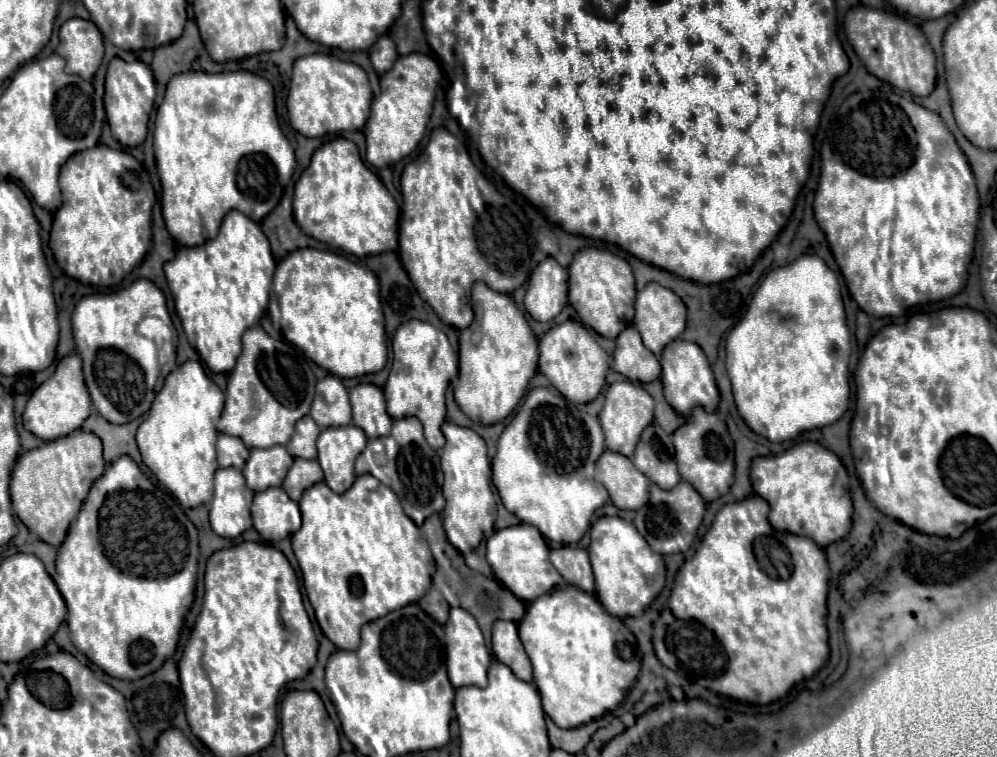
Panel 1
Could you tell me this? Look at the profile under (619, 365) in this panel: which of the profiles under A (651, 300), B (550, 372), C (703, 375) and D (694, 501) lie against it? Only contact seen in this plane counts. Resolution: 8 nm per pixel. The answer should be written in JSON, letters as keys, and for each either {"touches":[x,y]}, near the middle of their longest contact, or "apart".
{"A":{"touches":[644,343]},"B":{"touches":[610,360]},"C":{"touches":[661,368]},"D":"apart"}

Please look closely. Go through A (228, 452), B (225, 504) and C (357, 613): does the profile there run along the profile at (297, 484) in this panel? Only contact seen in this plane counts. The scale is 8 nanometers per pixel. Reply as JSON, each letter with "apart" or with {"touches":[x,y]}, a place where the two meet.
{"A":"apart","B":"apart","C":{"touches":[308,488]}}

